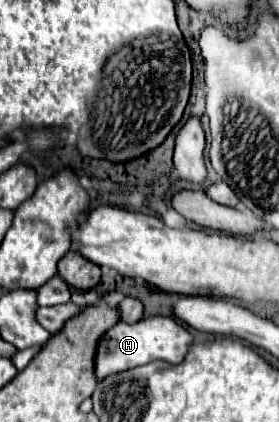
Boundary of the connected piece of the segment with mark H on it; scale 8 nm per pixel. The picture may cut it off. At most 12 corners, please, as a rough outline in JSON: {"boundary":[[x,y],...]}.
{"boundary":[[174,317],[120,321],[98,339],[96,379],[182,361],[192,335]]}

